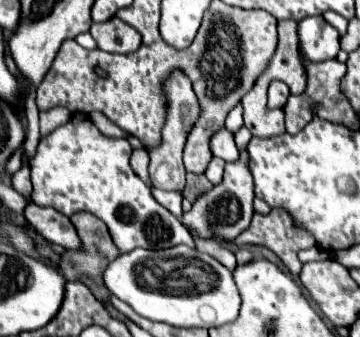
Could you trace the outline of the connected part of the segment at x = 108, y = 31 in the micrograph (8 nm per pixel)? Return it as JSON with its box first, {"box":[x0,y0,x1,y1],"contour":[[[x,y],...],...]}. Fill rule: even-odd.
{"box":[90,16,140,53],"contour":[[[116,16],[104,23],[92,23],[90,35],[106,53],[134,53],[140,47],[140,33]]]}

